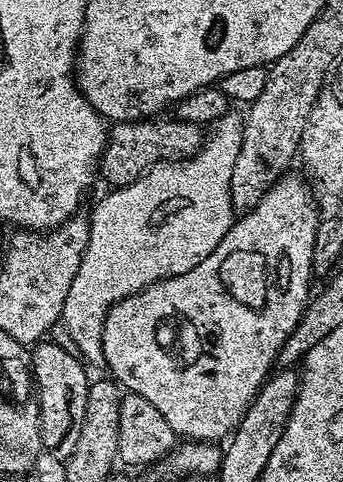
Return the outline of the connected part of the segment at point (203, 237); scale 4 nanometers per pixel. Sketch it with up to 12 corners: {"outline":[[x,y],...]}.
{"outline":[[243,118],[89,213],[61,326],[103,362],[116,302],[197,268],[237,217]]}

